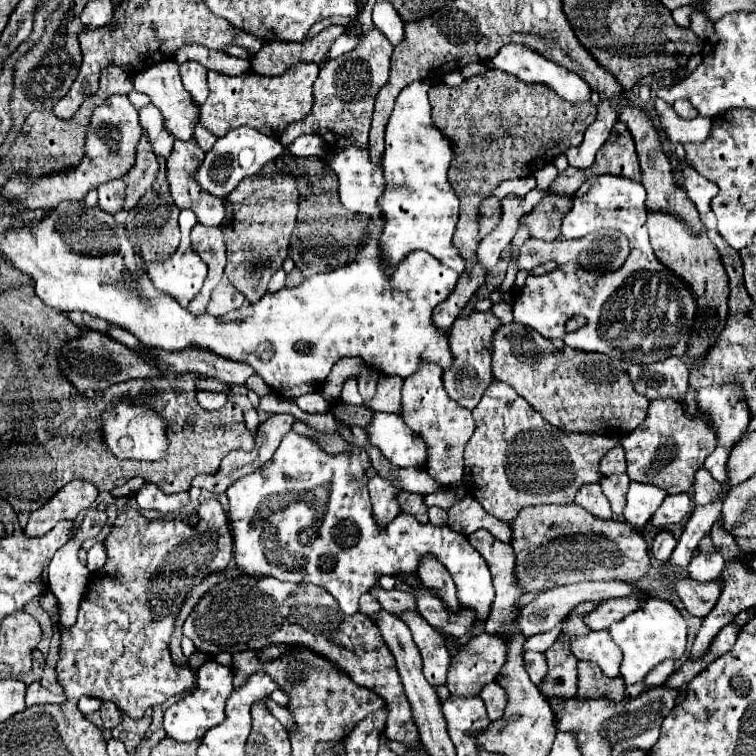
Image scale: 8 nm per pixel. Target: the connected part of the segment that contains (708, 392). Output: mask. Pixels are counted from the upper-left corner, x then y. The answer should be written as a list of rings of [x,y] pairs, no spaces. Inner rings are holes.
[[[721,385],[721,387],[705,387],[699,391],[699,405],[703,411],[707,411],[715,421],[715,435],[717,435],[717,449],[713,455],[705,459],[705,469],[711,473],[713,479],[717,479],[721,485],[725,485],[725,465],[731,449],[739,441],[741,433],[747,429],[747,423],[751,421],[749,405],[745,403],[745,393],[741,385]]]

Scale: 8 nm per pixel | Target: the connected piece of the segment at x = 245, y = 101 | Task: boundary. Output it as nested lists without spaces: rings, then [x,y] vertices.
[[[295,63],[295,69],[277,77],[255,75],[253,71],[229,77],[217,71],[209,71],[209,97],[201,107],[201,123],[217,137],[225,137],[237,127],[253,127],[267,137],[279,139],[287,125],[303,121],[311,113],[313,105],[313,81],[317,79],[317,63]]]

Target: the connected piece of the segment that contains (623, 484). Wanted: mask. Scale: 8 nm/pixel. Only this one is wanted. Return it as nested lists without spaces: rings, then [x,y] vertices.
[[[623,473],[623,475],[609,475],[609,477],[601,479],[603,495],[609,499],[611,511],[613,511],[615,517],[621,515],[621,509],[625,507],[627,487],[629,487],[629,477],[627,477],[625,473]]]

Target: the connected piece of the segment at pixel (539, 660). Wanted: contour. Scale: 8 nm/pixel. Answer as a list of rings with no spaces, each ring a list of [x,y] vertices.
[[[533,653],[535,657],[525,657],[525,667],[535,685],[539,685],[547,677],[547,663],[543,653]]]

